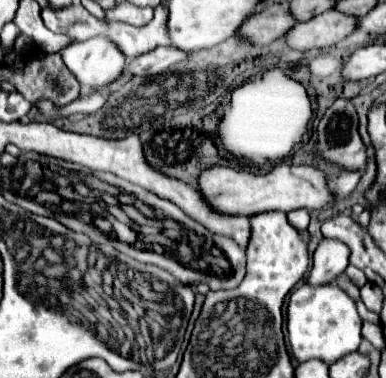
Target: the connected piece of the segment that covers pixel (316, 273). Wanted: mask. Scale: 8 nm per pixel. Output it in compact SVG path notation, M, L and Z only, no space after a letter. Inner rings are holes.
M324 240L312 256L312 270L306 276L308 286L326 286L336 282L338 274L348 266L350 250L338 240Z

